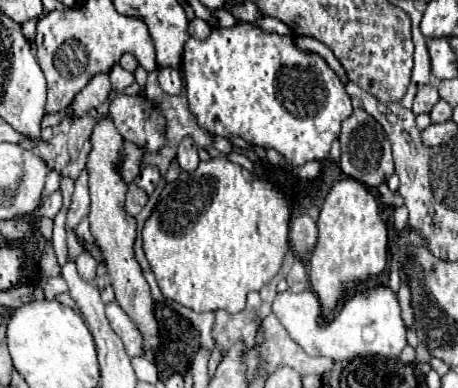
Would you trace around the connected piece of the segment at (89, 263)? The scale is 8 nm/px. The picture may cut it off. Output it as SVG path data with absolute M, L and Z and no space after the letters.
M82 252L82 254L76 258L76 266L78 266L78 272L80 272L80 276L82 276L84 280L88 280L88 282L94 280L98 262L96 262L88 252Z

